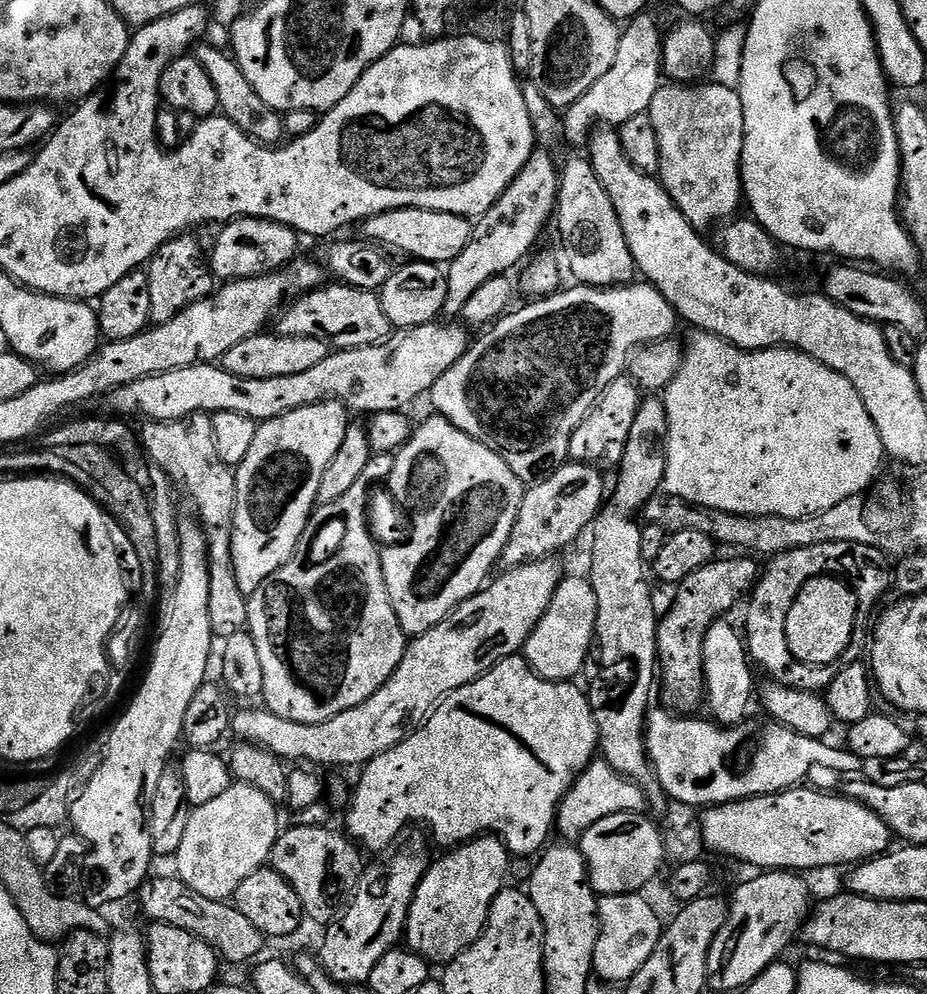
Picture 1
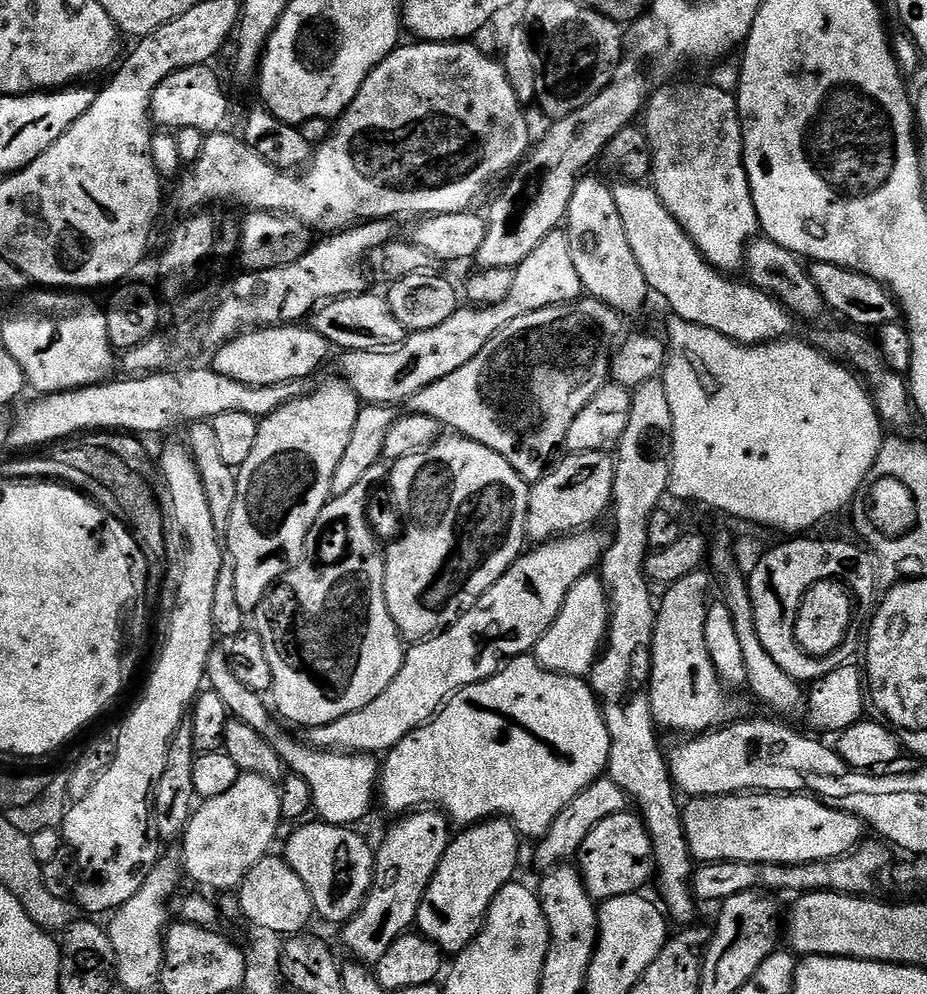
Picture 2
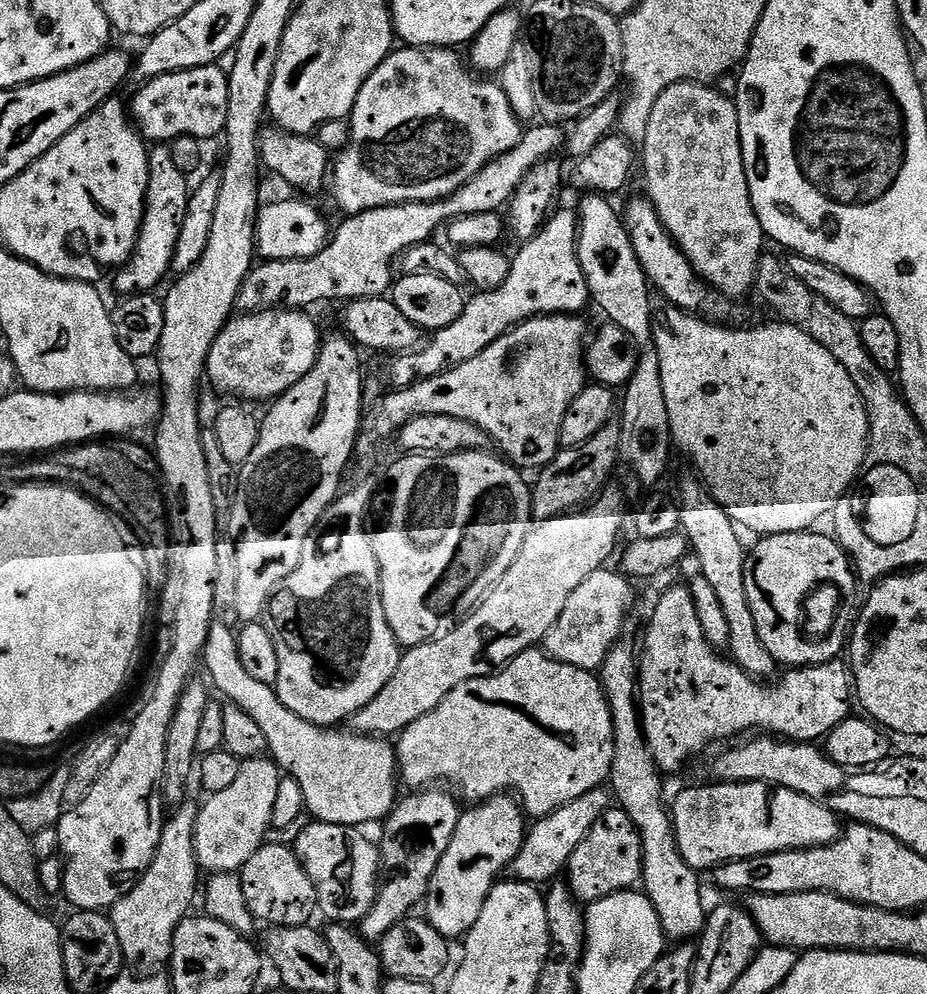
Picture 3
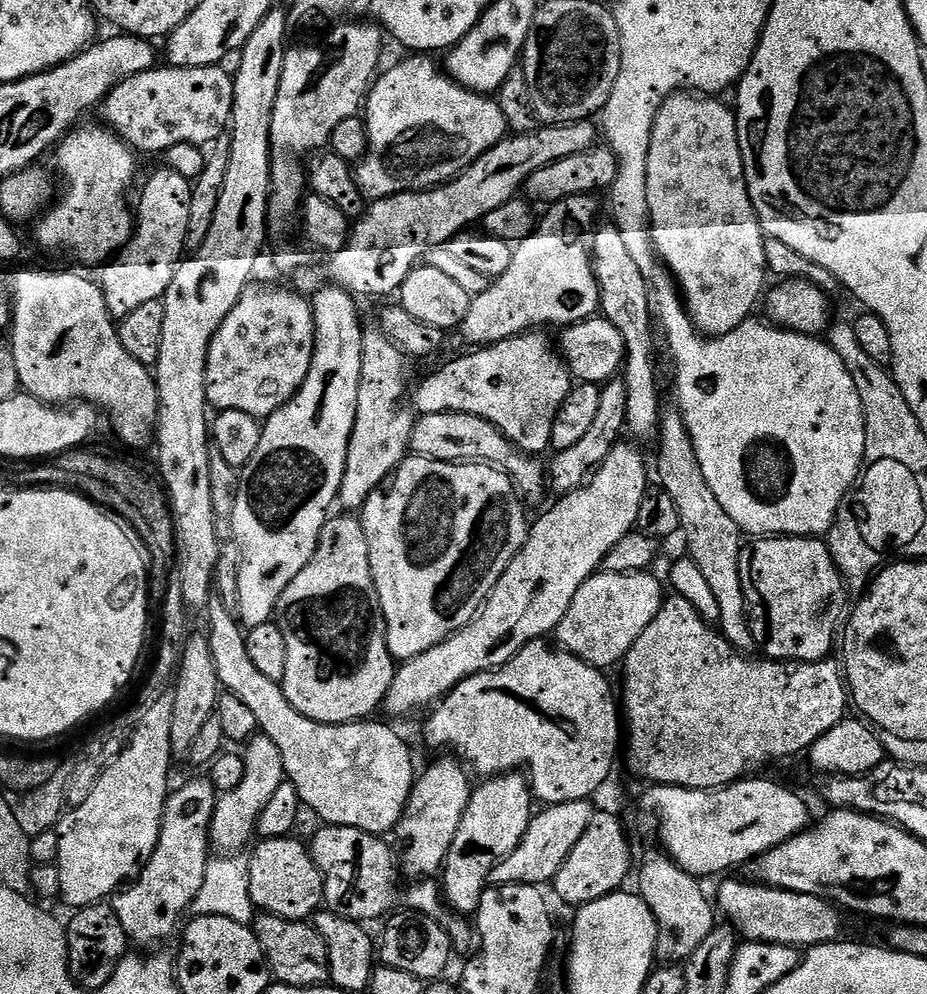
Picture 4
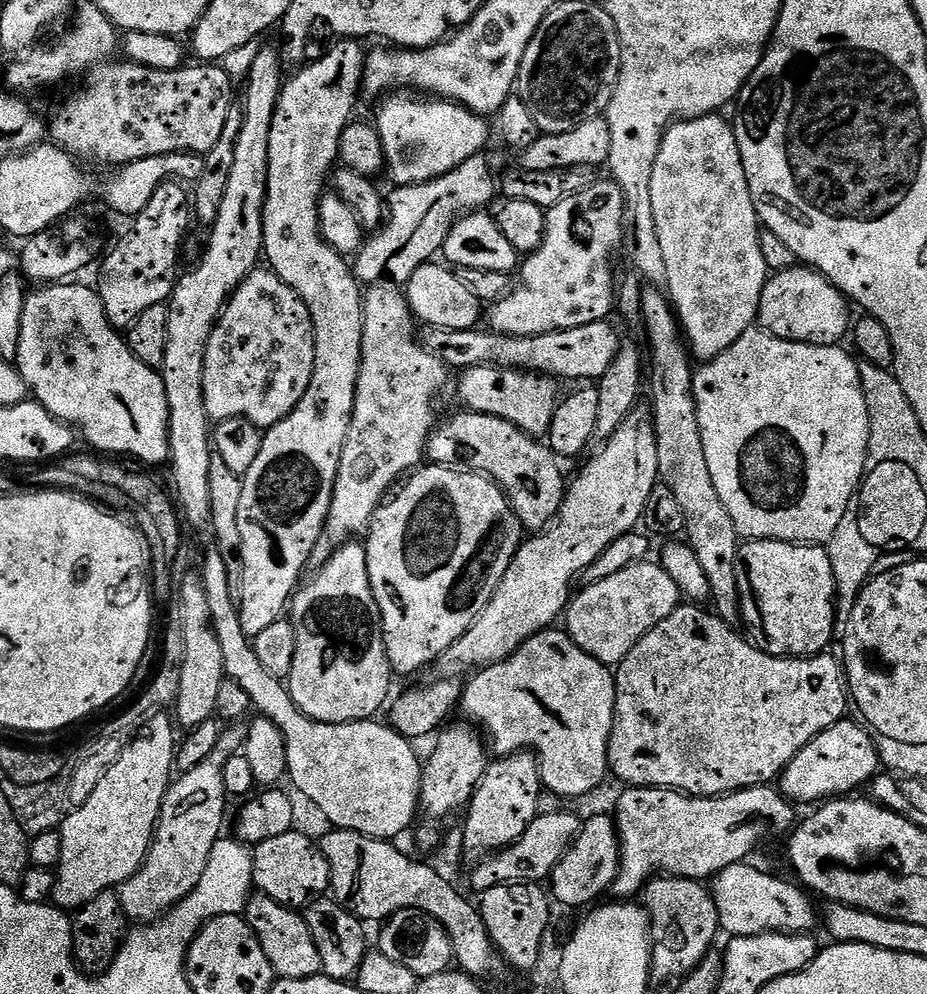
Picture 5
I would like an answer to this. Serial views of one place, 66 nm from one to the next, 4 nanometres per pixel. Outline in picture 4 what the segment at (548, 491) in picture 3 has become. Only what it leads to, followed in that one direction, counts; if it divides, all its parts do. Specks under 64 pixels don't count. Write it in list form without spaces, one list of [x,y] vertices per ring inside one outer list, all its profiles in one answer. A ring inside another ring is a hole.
[[[613,378],[600,389],[598,400],[598,415],[590,425],[590,434],[582,437],[582,442],[577,442],[575,446],[570,446],[570,450],[562,450],[555,453],[550,464],[550,488],[565,494],[573,492],[575,488],[582,487],[588,477],[599,468],[602,461],[608,457],[610,450],[615,444],[621,443],[625,435],[628,419],[626,418],[626,386],[623,379]]]

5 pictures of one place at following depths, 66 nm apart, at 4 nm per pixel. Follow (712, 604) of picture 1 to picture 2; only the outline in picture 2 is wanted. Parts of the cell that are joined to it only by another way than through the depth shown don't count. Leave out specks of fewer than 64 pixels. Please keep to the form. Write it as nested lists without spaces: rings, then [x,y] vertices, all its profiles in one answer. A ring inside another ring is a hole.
[[[697,570],[686,574],[686,578],[678,578],[678,582],[663,589],[664,597],[658,600],[656,629],[652,635],[652,673],[648,683],[652,714],[661,729],[684,732],[680,734],[713,731],[729,723],[736,708],[735,702],[728,700],[729,693],[714,670],[714,662],[710,662],[710,650],[706,650],[708,591],[713,577],[705,572]]]

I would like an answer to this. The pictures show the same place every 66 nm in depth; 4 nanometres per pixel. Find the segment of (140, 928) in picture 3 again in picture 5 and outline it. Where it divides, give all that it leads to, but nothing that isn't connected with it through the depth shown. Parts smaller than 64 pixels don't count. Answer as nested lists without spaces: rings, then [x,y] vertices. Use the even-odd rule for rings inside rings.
[[[242,726],[223,729],[207,760],[183,773],[169,785],[143,864],[116,890],[124,913],[131,921],[151,922],[159,919],[167,909],[192,893],[194,886],[198,884],[209,860],[210,850],[223,833],[221,830],[228,795],[222,770],[230,757],[243,749],[246,733],[247,729]]]

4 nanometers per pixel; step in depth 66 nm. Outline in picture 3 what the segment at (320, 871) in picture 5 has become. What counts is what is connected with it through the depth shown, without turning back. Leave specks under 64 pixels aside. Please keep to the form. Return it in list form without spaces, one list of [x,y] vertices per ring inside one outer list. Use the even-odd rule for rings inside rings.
[[[265,842],[239,873],[243,893],[246,894],[246,906],[250,906],[250,914],[261,925],[268,924],[272,928],[293,928],[308,926],[313,923],[312,915],[317,915],[319,896],[310,874],[304,869],[304,864],[296,855],[295,847],[284,844]]]

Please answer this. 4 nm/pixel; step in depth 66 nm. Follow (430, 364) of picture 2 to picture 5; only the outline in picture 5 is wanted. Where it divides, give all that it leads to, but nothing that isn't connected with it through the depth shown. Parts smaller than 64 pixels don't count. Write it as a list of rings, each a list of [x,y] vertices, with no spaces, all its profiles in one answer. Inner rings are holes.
[[[611,178],[597,179],[596,183],[590,185],[586,190],[582,190],[578,194],[573,196],[565,196],[564,199],[552,208],[547,209],[546,215],[548,221],[546,222],[546,234],[544,235],[544,241],[540,249],[534,253],[531,253],[527,257],[528,260],[519,265],[518,268],[518,283],[513,287],[512,291],[507,296],[495,301],[491,305],[492,308],[487,309],[486,312],[486,324],[487,327],[493,332],[501,332],[507,336],[537,336],[538,334],[546,334],[547,332],[555,332],[556,330],[570,330],[574,326],[586,326],[590,322],[598,322],[599,320],[607,321],[608,315],[614,312],[616,308],[616,293],[618,291],[618,276],[612,273],[612,255],[616,251],[621,251],[624,242],[624,195],[622,190],[616,181]]]

